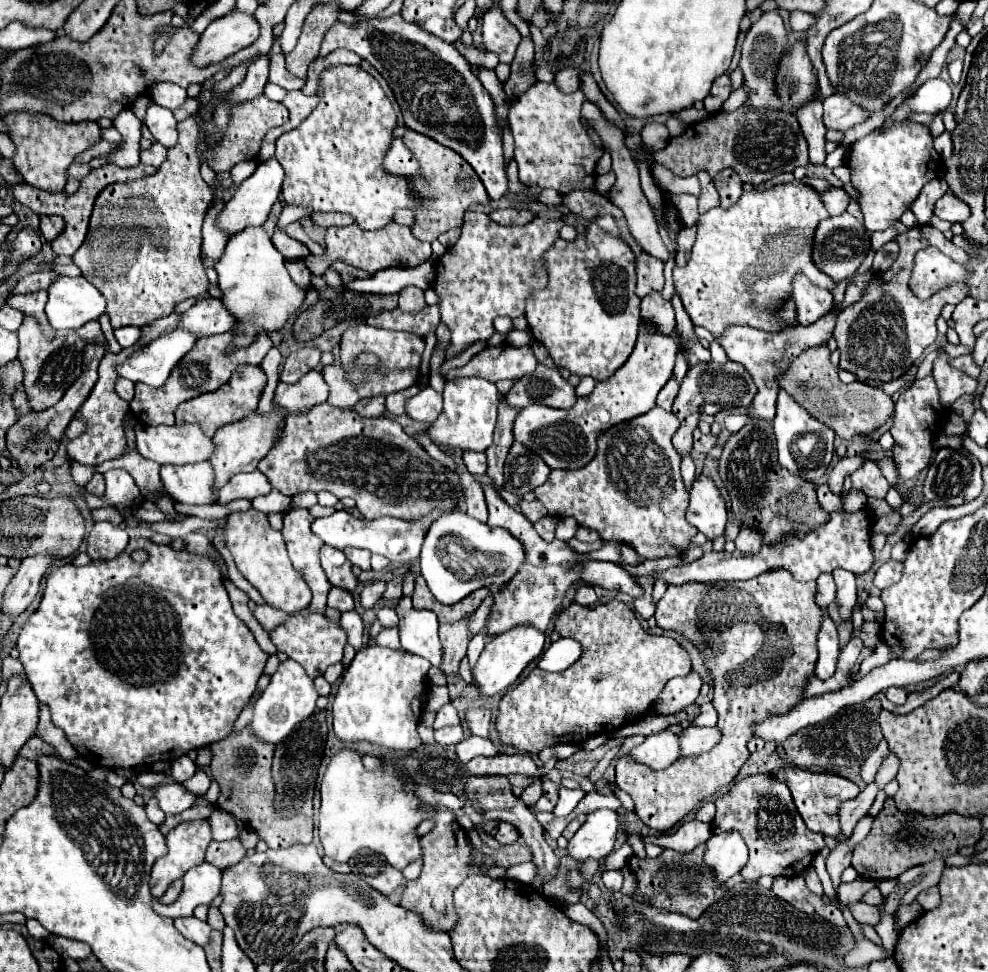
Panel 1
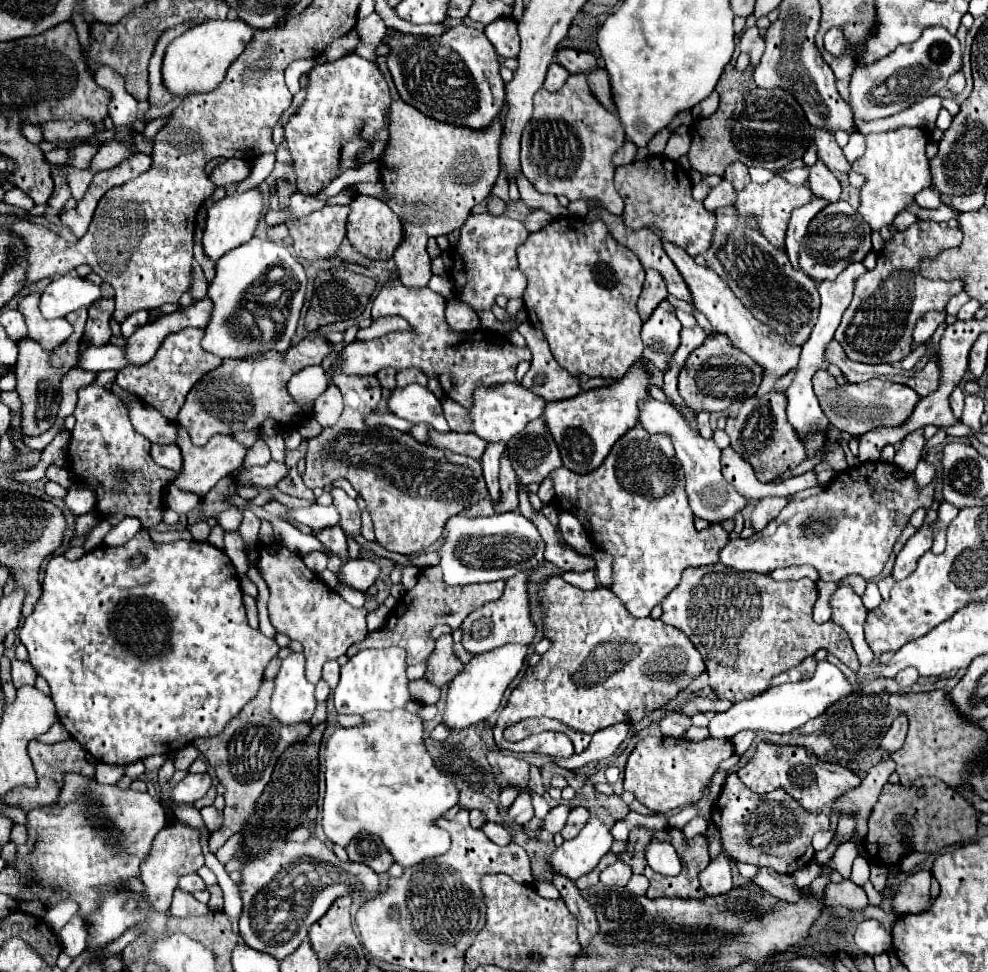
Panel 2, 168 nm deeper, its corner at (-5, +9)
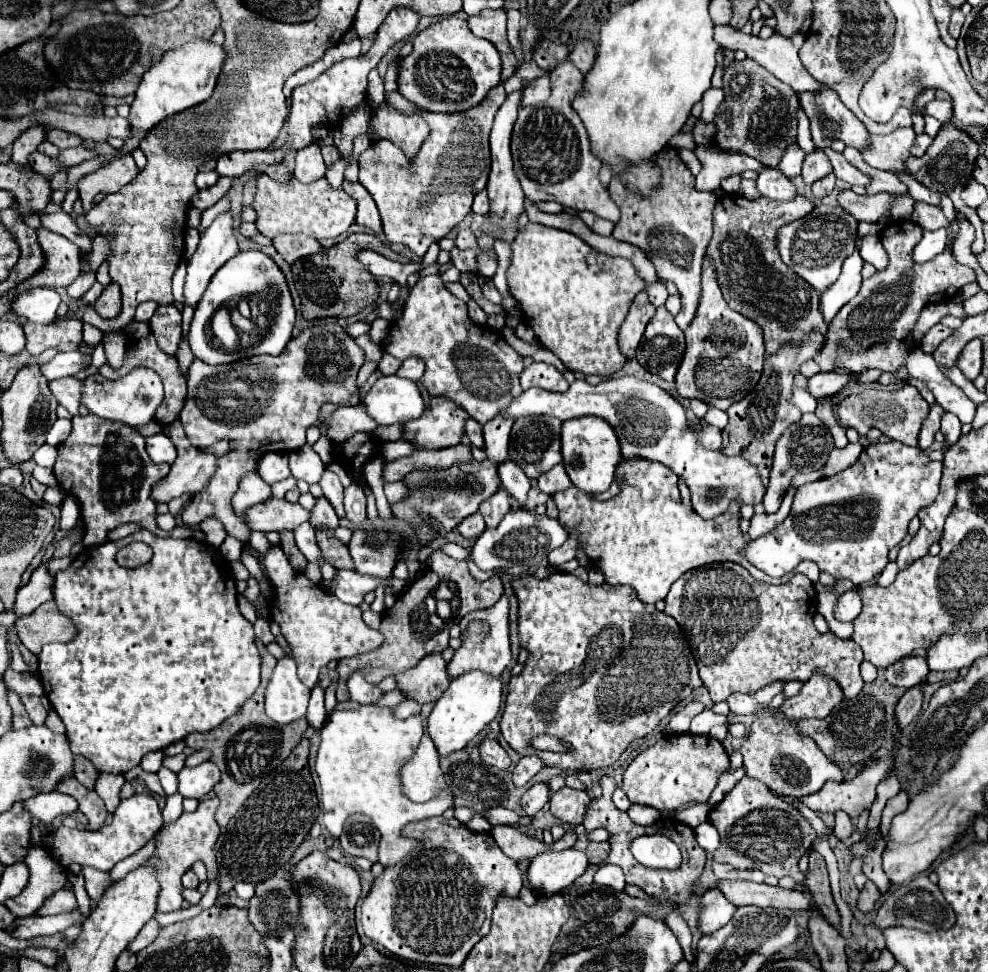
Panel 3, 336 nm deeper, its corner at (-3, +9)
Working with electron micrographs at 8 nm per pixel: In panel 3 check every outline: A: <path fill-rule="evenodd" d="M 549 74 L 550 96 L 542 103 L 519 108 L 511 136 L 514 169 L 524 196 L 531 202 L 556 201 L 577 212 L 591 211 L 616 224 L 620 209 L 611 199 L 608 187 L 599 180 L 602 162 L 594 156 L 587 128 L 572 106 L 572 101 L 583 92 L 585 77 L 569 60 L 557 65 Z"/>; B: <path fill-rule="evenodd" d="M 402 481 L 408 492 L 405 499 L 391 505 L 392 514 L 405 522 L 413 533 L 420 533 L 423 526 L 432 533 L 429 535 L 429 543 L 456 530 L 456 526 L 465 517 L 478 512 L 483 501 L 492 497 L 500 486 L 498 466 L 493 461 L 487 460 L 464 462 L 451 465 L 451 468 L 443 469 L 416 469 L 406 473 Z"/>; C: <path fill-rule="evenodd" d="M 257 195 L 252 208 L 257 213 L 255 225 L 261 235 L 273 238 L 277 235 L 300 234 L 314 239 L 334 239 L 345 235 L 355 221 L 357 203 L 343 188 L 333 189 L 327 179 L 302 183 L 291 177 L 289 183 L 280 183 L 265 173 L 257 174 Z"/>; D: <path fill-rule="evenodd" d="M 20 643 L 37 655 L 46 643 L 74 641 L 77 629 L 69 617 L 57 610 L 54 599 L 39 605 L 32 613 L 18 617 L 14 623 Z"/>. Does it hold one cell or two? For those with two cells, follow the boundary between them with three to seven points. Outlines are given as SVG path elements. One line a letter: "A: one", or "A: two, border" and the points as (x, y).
A: one
B: one
C: one
D: one

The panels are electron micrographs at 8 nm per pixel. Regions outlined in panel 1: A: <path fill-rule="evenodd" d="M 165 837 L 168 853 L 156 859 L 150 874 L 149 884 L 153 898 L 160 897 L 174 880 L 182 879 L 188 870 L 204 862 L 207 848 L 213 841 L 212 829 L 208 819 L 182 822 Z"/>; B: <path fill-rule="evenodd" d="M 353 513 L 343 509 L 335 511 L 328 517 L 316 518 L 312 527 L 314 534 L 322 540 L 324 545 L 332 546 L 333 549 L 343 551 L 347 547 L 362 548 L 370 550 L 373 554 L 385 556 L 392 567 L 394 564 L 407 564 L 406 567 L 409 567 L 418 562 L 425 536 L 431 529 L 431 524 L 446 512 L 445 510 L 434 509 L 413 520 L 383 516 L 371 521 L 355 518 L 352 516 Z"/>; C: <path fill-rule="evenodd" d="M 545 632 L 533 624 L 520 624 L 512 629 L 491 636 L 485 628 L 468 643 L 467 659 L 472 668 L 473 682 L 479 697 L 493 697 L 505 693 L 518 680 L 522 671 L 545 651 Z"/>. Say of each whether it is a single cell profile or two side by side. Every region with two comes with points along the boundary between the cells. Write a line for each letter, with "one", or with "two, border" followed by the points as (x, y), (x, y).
A: one
B: one
C: two, border (491, 636), (480, 653), (472, 669)

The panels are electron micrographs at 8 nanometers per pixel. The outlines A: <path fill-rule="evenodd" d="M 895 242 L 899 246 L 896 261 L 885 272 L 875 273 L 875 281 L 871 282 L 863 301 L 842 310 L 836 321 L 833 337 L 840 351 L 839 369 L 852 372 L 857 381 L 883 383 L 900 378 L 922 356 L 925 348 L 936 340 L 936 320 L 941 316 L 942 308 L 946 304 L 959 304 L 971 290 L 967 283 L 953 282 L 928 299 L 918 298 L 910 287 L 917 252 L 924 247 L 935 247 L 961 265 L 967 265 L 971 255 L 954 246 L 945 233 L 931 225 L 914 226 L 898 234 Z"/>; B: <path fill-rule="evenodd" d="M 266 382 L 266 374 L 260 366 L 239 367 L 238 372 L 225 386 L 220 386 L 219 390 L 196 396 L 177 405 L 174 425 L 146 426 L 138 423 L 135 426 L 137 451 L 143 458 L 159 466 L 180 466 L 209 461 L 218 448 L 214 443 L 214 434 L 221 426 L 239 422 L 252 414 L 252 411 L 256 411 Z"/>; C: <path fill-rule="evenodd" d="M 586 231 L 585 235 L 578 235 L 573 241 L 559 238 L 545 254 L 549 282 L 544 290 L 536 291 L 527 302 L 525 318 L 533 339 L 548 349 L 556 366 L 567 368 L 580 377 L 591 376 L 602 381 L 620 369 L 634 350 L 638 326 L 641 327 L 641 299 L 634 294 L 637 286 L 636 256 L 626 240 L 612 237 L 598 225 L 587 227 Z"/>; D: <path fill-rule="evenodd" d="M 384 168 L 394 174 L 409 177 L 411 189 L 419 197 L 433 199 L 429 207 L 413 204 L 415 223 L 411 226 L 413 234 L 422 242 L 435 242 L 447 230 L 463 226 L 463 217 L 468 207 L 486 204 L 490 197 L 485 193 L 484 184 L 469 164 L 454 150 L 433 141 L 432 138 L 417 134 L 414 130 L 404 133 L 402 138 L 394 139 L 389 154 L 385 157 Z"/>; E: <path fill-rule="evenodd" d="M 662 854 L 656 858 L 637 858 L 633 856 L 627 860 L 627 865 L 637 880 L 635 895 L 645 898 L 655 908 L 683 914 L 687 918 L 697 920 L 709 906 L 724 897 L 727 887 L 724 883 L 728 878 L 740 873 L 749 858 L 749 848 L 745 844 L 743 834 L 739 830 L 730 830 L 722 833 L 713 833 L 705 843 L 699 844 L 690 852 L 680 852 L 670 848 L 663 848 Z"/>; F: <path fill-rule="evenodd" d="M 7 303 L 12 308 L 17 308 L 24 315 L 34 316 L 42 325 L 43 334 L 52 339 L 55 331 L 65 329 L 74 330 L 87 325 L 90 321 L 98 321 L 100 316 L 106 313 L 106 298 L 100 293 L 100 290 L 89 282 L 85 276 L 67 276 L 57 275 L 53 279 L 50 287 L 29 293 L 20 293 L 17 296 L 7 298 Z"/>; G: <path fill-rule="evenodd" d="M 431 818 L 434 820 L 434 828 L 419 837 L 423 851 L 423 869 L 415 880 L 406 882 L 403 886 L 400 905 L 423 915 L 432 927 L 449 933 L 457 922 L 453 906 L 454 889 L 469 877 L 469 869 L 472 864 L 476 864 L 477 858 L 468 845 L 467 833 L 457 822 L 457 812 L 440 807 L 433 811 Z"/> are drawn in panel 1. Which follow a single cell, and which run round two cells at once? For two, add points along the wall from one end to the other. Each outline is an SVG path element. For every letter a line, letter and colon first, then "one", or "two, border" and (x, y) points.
A: one
B: two, border (176, 422), (196, 422), (202, 430), (212, 437)
C: one
D: two, border (402, 138), (403, 144), (420, 165), (419, 174), (408, 176)
E: two, border (705, 843), (704, 860), (714, 870), (715, 876), (723, 883)
F: two, border (47, 289), (44, 315), (48, 324), (55, 330)
G: one

